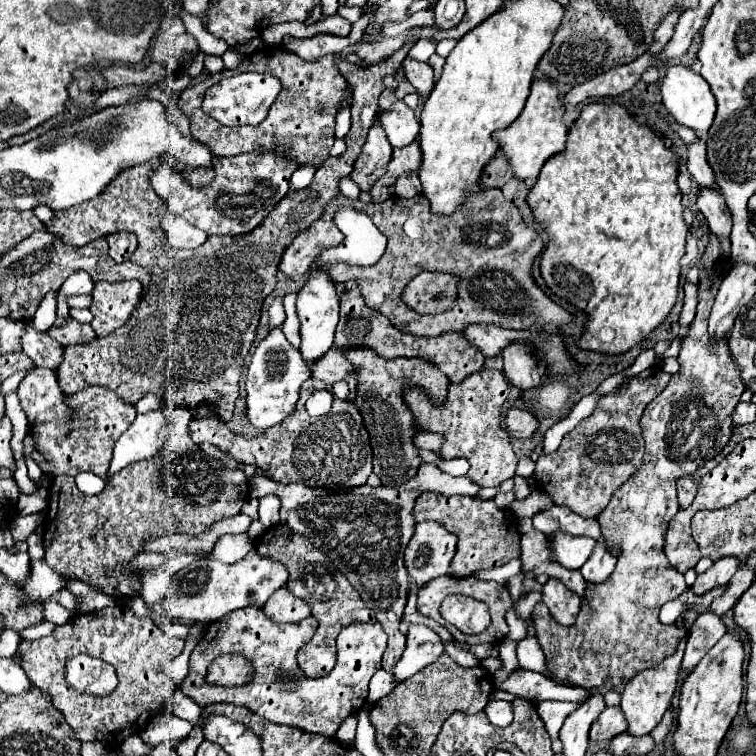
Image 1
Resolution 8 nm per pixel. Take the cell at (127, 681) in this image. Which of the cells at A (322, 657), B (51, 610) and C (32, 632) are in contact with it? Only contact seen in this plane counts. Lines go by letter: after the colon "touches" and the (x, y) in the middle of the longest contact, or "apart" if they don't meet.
A: apart
B: touches (67, 619)
C: touches (41, 636)

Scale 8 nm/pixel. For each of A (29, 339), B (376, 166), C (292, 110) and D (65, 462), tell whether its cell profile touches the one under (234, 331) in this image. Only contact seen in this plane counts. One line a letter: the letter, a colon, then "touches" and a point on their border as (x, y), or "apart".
A: touches (62, 359)
B: touches (362, 147)
C: touches (341, 72)
D: touches (106, 388)

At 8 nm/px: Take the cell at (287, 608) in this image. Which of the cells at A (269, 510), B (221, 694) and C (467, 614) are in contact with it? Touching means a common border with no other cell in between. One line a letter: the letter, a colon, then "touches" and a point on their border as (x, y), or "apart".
A: apart
B: touches (282, 622)
C: apart

